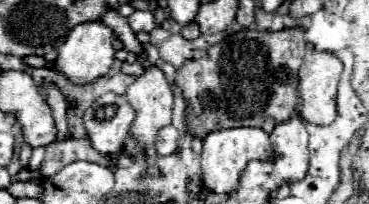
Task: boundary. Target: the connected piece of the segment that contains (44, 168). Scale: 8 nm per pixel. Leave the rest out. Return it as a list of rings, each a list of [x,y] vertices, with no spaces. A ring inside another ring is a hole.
[[[67,138],[63,142],[51,142],[47,148],[45,160],[41,164],[41,176],[53,176],[55,172],[59,172],[59,168],[63,168],[63,164],[71,164],[75,160],[91,160],[103,166],[111,166],[109,156],[99,156],[99,152],[95,152],[89,144],[87,138],[83,140],[75,140],[75,138]]]

